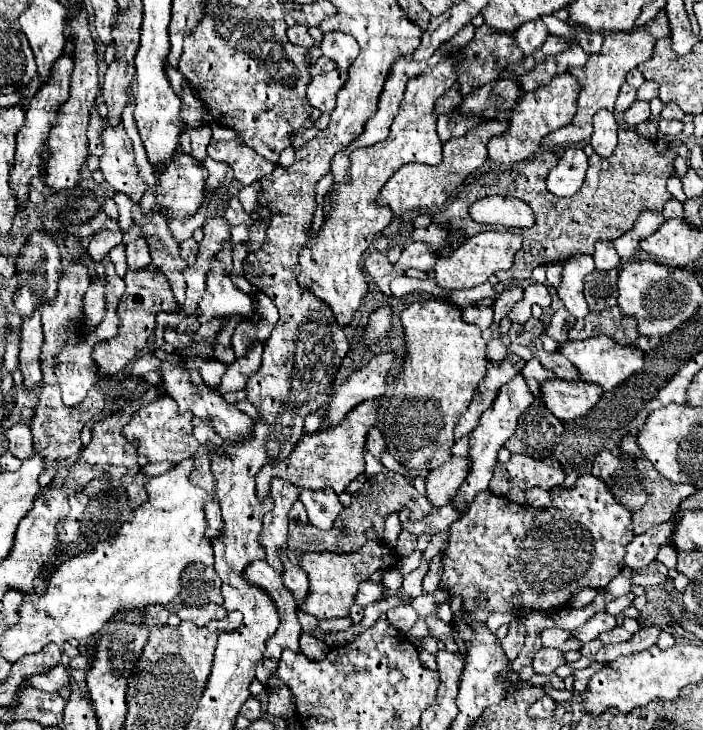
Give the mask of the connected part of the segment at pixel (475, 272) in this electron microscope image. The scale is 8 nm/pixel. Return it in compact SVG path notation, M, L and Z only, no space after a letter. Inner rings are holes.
M488 231L466 239L450 257L440 259L434 267L436 283L442 289L468 289L486 283L496 271L506 271L514 263L514 255L522 245L522 237L510 231Z

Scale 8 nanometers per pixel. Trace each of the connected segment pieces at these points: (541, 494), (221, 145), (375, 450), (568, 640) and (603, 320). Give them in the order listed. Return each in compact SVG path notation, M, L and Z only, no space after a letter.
M532 487L532 489L526 489L526 503L532 507L548 507L550 495L540 487Z
M212 139L208 145L208 155L216 161L228 161L234 169L234 177L250 185L256 179L262 179L264 175L272 173L278 163L270 163L262 155L258 155L248 145L240 145L236 141L216 141Z
M374 427L374 429L370 429L370 433L368 433L366 449L368 449L376 459L380 459L380 455L382 455L382 453L384 453L384 449L386 449L386 441L384 441L382 433L380 433L376 427Z
M558 627L544 629L540 633L540 637L542 637L542 645L544 647L554 647L554 649L560 649L564 653L582 647L582 643L576 641L576 637L572 637L570 631L564 631L564 629L558 629Z
M618 307L600 313L588 313L584 319L578 319L570 329L570 339L586 339L596 335L608 335L620 345L632 345L640 333L636 333L636 321L632 317L624 317Z

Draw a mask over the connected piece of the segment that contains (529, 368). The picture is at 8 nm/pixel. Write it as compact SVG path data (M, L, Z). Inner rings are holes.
M530 359L530 361L526 361L526 365L524 365L524 369L522 369L522 375L526 377L526 379L536 379L538 383L544 383L544 381L552 381L552 379L556 379L556 375L552 373L552 371L548 371L548 369L544 369L542 365L540 365L540 361L536 361L536 359Z

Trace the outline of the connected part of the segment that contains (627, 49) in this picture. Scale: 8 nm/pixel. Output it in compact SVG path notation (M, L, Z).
M660 11L652 21L648 21L642 29L638 31L620 31L620 33L610 33L604 37L604 45L602 45L602 53L590 55L588 63L584 67L574 67L570 69L572 75L578 77L578 81L582 83L582 91L578 95L578 111L572 119L570 125L560 127L556 131L552 131L550 135L546 135L544 145L554 147L554 145L570 145L570 143L580 143L580 141L588 141L592 135L592 117L596 115L596 111L600 109L614 109L614 101L618 97L620 87L626 81L626 73L634 67L638 67L644 59L648 59L652 55L652 47L658 39L668 37L670 35L670 25L668 25L668 15L664 11Z

